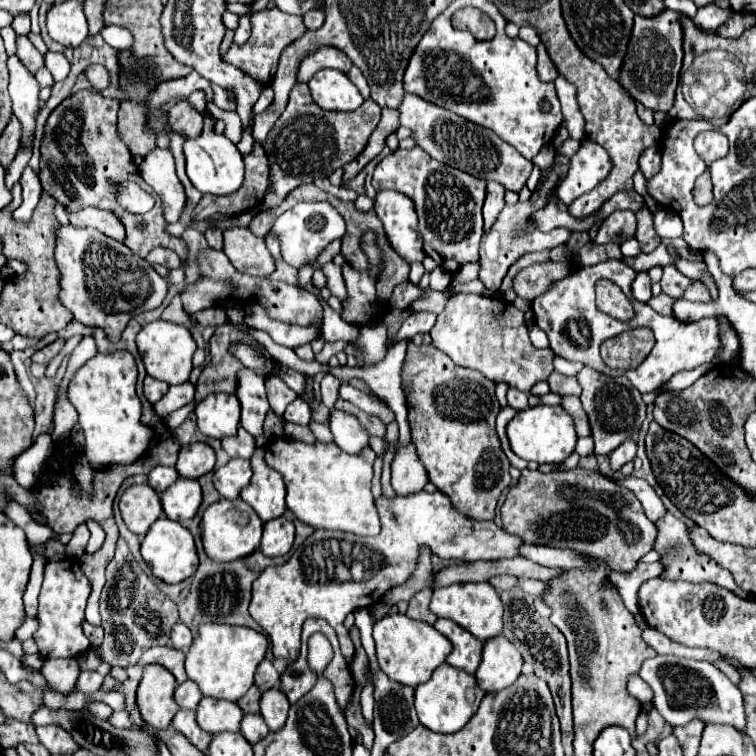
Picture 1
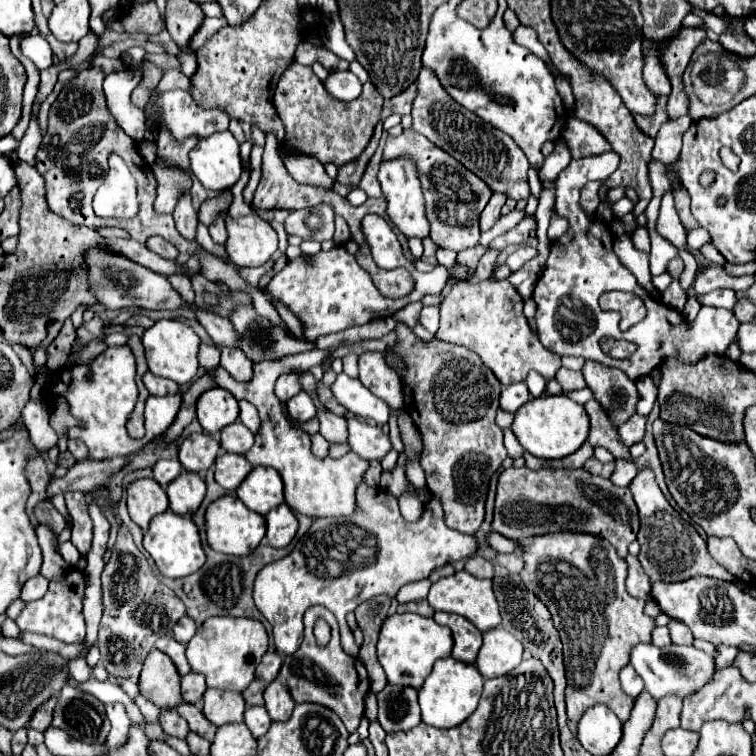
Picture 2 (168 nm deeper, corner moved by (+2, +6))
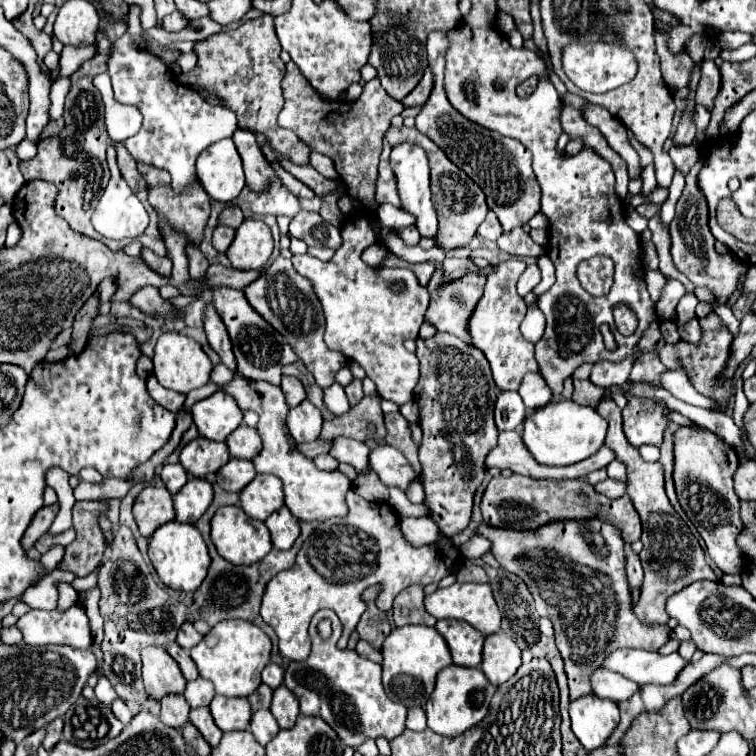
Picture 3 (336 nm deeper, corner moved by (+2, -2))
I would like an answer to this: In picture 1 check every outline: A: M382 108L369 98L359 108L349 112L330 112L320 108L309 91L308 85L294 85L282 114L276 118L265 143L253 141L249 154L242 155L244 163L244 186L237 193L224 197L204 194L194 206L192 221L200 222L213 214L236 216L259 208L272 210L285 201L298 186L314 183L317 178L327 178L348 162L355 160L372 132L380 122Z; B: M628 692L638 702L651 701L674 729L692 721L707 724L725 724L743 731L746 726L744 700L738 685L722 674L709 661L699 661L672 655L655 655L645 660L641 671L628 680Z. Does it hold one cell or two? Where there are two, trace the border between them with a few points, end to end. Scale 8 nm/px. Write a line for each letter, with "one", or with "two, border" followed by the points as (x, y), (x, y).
A: two, border (262, 145), (268, 168), (268, 188), (261, 199), (261, 204)
B: two, border (638, 674), (652, 690), (652, 699)

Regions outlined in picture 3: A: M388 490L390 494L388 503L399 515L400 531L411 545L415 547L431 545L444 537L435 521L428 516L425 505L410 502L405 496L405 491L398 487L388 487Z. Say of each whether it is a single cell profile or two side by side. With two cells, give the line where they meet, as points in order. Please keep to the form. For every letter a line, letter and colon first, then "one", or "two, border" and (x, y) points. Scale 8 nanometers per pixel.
A: two, border (427, 516), (418, 515), (400, 518)

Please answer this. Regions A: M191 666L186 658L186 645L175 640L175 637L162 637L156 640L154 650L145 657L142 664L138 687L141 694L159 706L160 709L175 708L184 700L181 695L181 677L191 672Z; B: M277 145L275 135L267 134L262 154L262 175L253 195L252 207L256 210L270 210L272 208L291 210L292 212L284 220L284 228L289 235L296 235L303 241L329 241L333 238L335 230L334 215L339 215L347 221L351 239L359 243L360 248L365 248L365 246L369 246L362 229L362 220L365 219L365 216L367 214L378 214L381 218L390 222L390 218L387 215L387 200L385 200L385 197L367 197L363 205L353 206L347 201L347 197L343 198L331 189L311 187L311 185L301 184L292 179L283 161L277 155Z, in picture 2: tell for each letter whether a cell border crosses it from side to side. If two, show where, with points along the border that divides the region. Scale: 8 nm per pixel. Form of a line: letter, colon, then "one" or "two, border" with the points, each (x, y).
A: two, border (154, 649), (160, 649), (173, 662), (182, 676)
B: two, border (292, 211), (301, 207), (326, 202), (334, 214)

